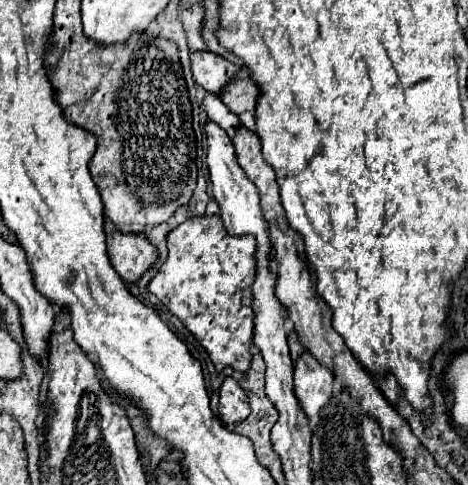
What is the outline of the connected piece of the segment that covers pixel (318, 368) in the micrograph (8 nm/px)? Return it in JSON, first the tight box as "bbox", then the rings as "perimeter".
{"bbox":[295,350,333,418],"perimeter":[[[307,350],[299,356],[295,364],[295,396],[299,400],[301,410],[315,418],[319,416],[321,408],[329,404],[331,400],[331,388],[333,388],[333,372],[329,368],[321,366]]]}

